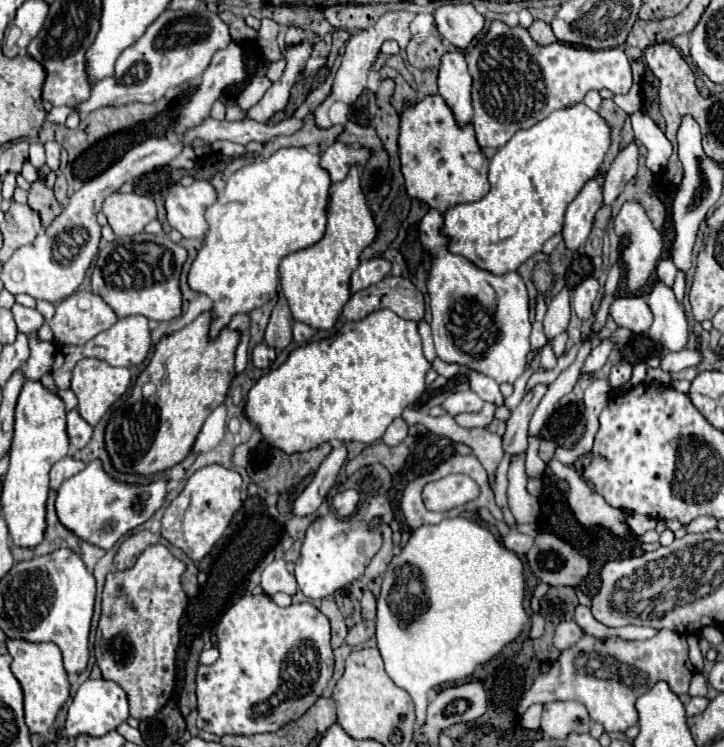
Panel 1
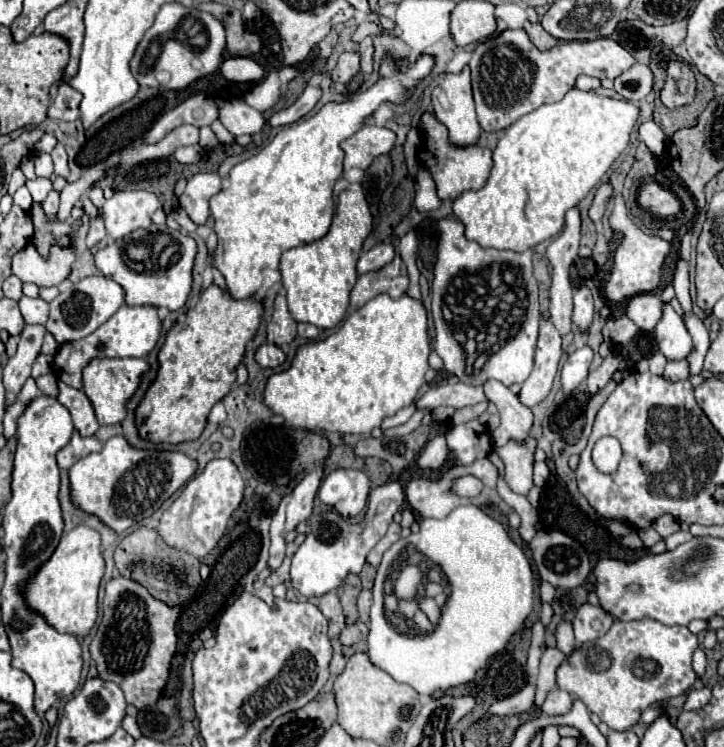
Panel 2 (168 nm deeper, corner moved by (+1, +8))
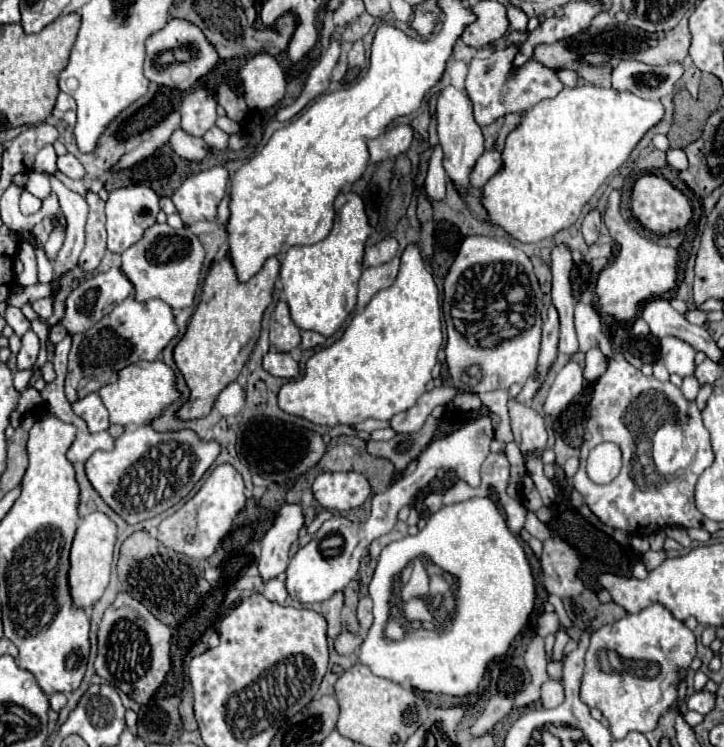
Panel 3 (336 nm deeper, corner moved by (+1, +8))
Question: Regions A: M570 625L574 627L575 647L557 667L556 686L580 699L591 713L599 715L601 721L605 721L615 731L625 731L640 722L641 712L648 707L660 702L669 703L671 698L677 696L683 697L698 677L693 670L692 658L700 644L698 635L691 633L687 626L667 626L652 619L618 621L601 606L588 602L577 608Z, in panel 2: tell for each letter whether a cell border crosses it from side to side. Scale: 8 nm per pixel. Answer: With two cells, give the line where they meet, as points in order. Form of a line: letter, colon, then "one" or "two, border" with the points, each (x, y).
A: two, border (615, 620), (606, 632), (594, 639), (587, 640), (578, 648), (574, 648)

